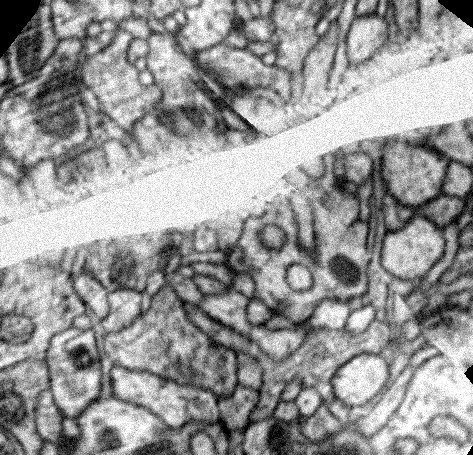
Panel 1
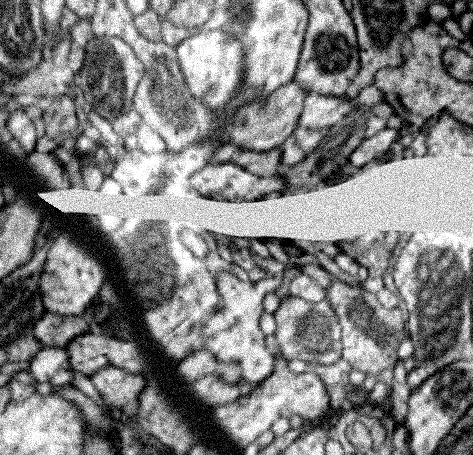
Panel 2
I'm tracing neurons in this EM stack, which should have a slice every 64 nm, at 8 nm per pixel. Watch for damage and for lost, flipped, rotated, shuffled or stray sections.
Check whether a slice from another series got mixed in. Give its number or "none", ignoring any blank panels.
none

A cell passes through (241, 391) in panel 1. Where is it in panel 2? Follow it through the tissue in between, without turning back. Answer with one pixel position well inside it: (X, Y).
(124, 126)

